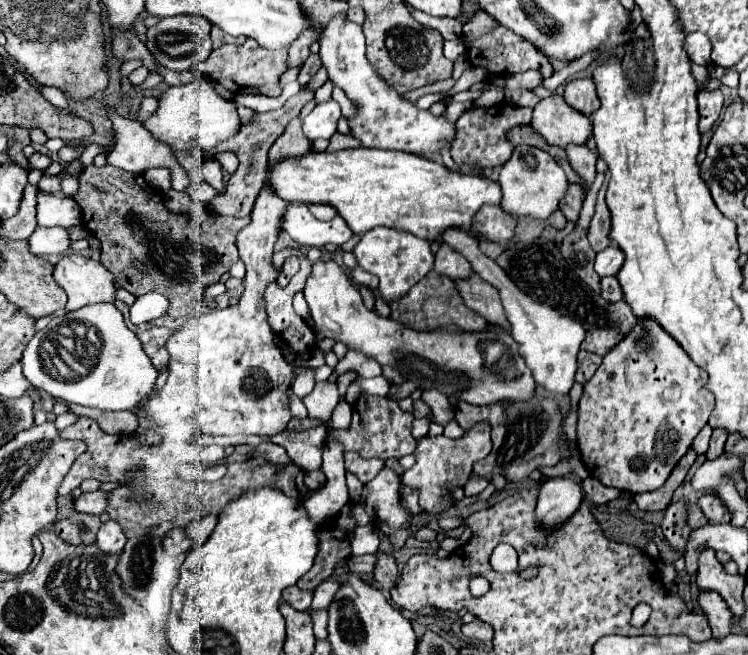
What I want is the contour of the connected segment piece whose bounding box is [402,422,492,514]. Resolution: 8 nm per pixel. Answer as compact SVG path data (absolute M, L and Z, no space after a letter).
M486 422L476 424L460 440L450 440L446 436L424 436L422 440L418 440L418 446L414 452L416 464L414 464L414 468L410 468L402 474L402 484L416 488L420 492L420 506L426 512L430 512L430 514L444 512L452 506L452 496L444 486L446 484L464 486L472 474L474 462L478 462L482 456L486 456L490 452L490 448L492 448L490 426Z

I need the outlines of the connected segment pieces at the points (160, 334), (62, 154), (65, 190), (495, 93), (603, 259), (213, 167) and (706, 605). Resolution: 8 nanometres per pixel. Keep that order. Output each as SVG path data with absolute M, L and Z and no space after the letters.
M116 302L114 306L122 312L122 316L126 320L126 326L140 338L140 342L142 342L146 354L152 358L156 370L166 370L168 368L168 362L170 362L170 356L166 354L166 342L174 334L174 330L168 330L168 328L162 328L162 326L158 328L158 326L145 323L136 326L136 324L130 322L128 306L124 302Z
M64 146L58 151L58 157L62 162L70 163L72 160L79 158L83 151L84 146L80 146L80 148L70 148Z
M62 176L62 194L66 196L66 198L72 198L74 194L78 192L78 180L76 180L76 176Z
M490 88L488 92L484 92L478 100L476 100L476 106L482 106L482 108L488 108L488 106L494 106L494 104L500 104L504 100L504 92L502 90L496 90L496 88Z
M610 246L596 254L594 270L598 272L598 276L616 276L622 262L624 262L624 254L616 246Z
M208 160L204 162L202 166L202 174L204 174L204 180L210 182L212 188L216 188L216 192L222 196L226 194L226 184L222 182L222 172L220 172L220 164L216 160Z
M716 592L700 594L700 608L706 612L714 638L726 638L732 632L732 612L726 608L726 602Z

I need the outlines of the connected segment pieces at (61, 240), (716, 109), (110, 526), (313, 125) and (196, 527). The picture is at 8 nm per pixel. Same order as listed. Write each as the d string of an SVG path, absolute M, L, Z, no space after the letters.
M38 226L34 234L28 238L30 242L30 252L32 254L46 254L46 256L62 256L70 250L70 236L68 230L62 226L52 226L44 228Z
M700 90L698 92L698 110L700 110L700 132L708 132L722 110L722 92L720 90Z
M108 520L106 524L102 524L100 532L98 532L98 548L102 548L102 552L106 554L120 554L124 550L126 544L126 536L122 534L122 528L114 522Z
M328 100L318 104L304 120L302 120L302 128L308 140L316 140L316 138L330 138L336 132L336 124L340 120L342 112L340 112L340 104L336 100Z
M208 514L208 516L202 516L202 518L194 520L194 522L186 528L186 532L188 532L192 544L194 544L194 546L204 544L204 542L208 540L208 536L212 534L216 522L218 522L218 518L216 518L214 514Z

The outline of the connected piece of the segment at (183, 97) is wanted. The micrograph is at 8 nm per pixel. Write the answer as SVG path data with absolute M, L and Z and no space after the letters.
M198 78L190 84L170 86L162 94L158 110L154 112L152 118L144 122L144 126L152 132L154 138L166 142L168 146L176 150L192 152L194 146L202 146L210 150L210 148L216 148L220 142L232 138L234 134L238 134L240 120L238 120L234 102L222 98L208 80Z

